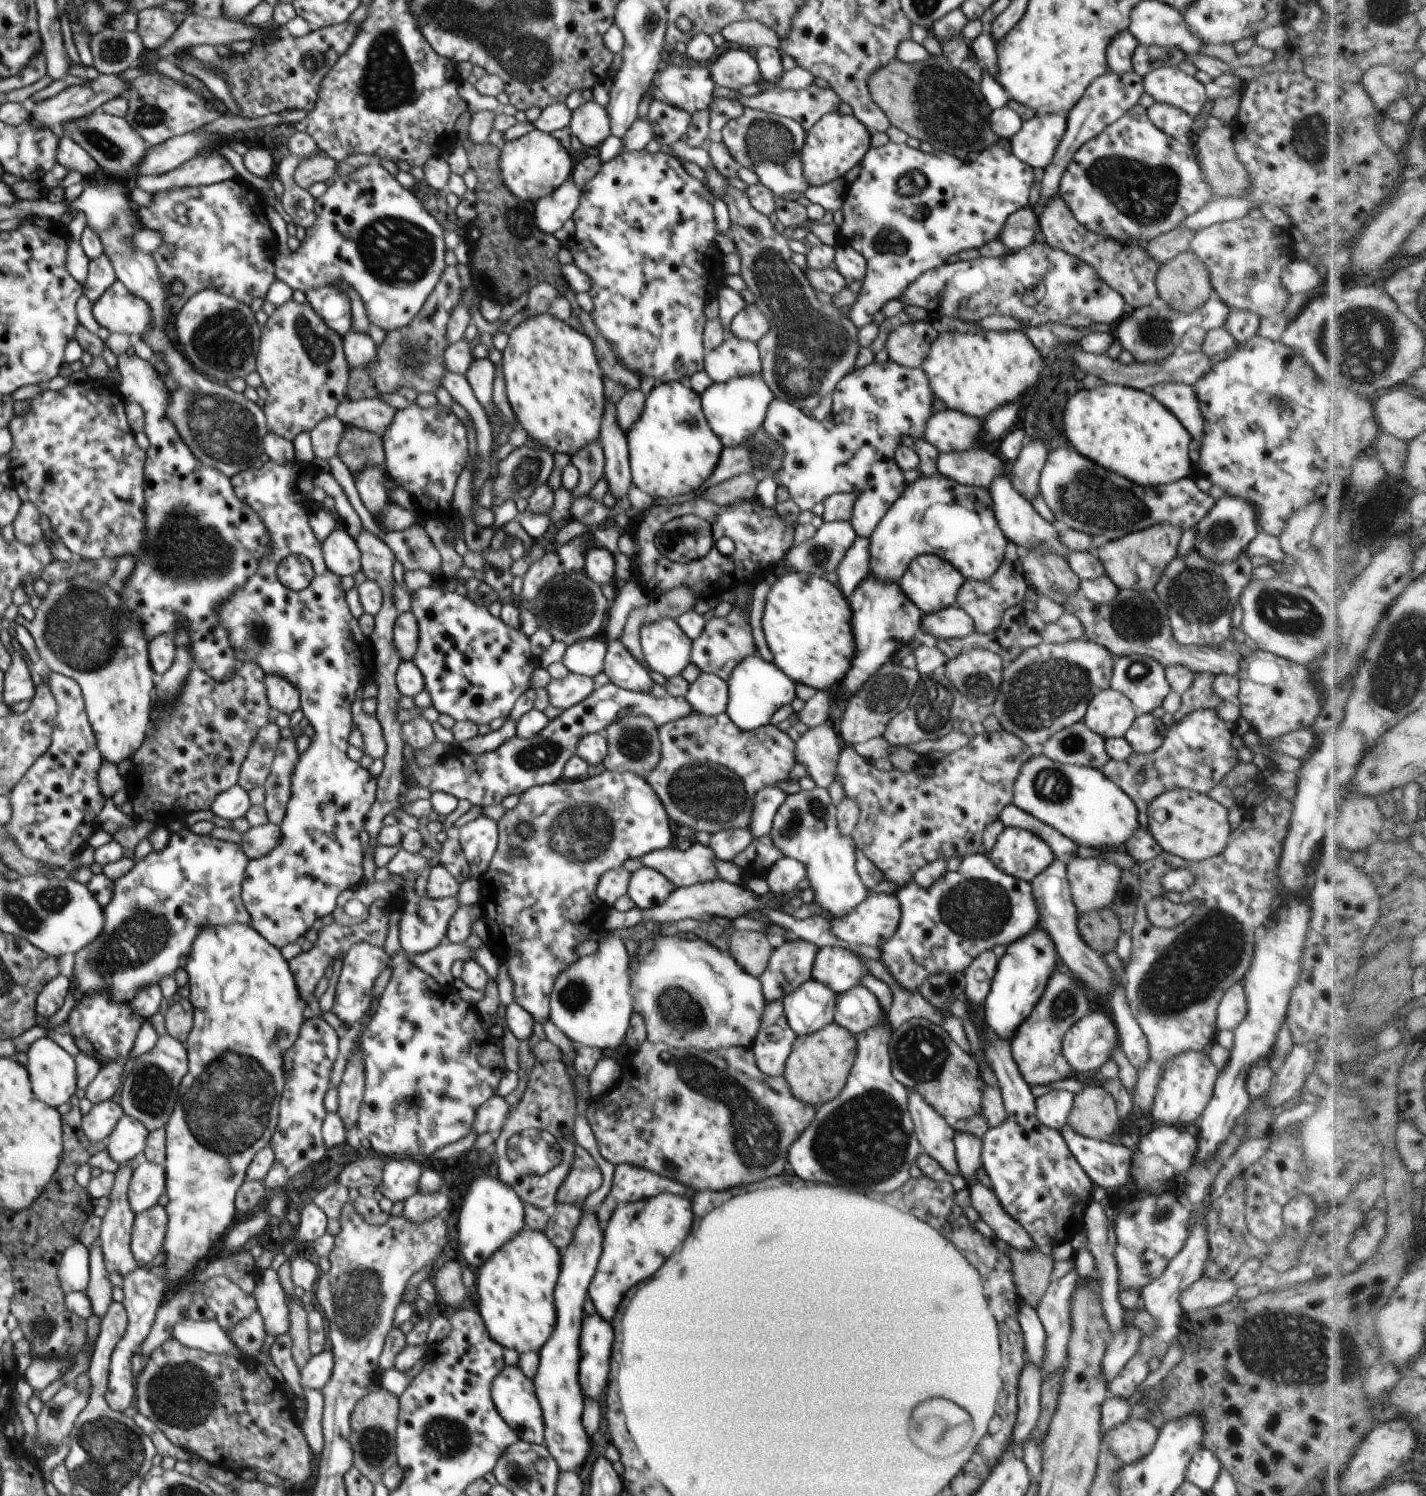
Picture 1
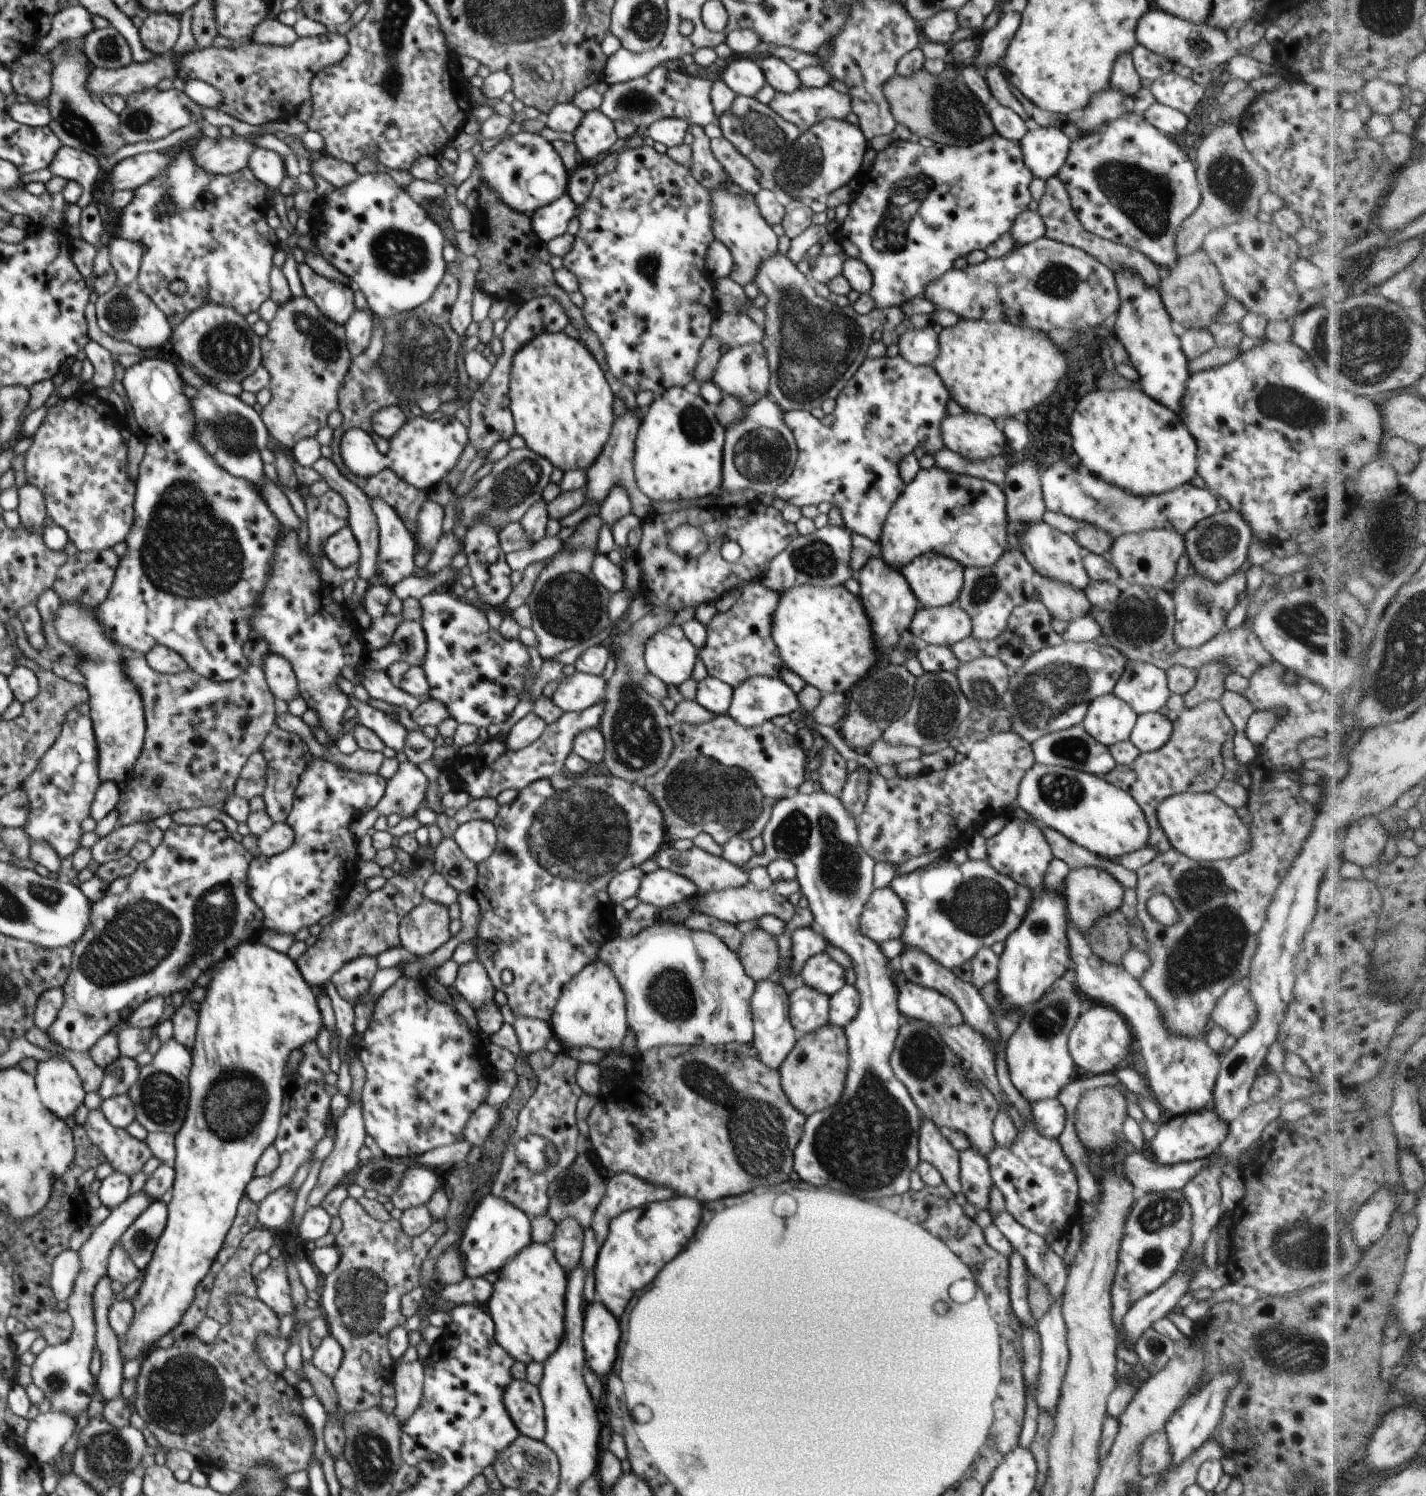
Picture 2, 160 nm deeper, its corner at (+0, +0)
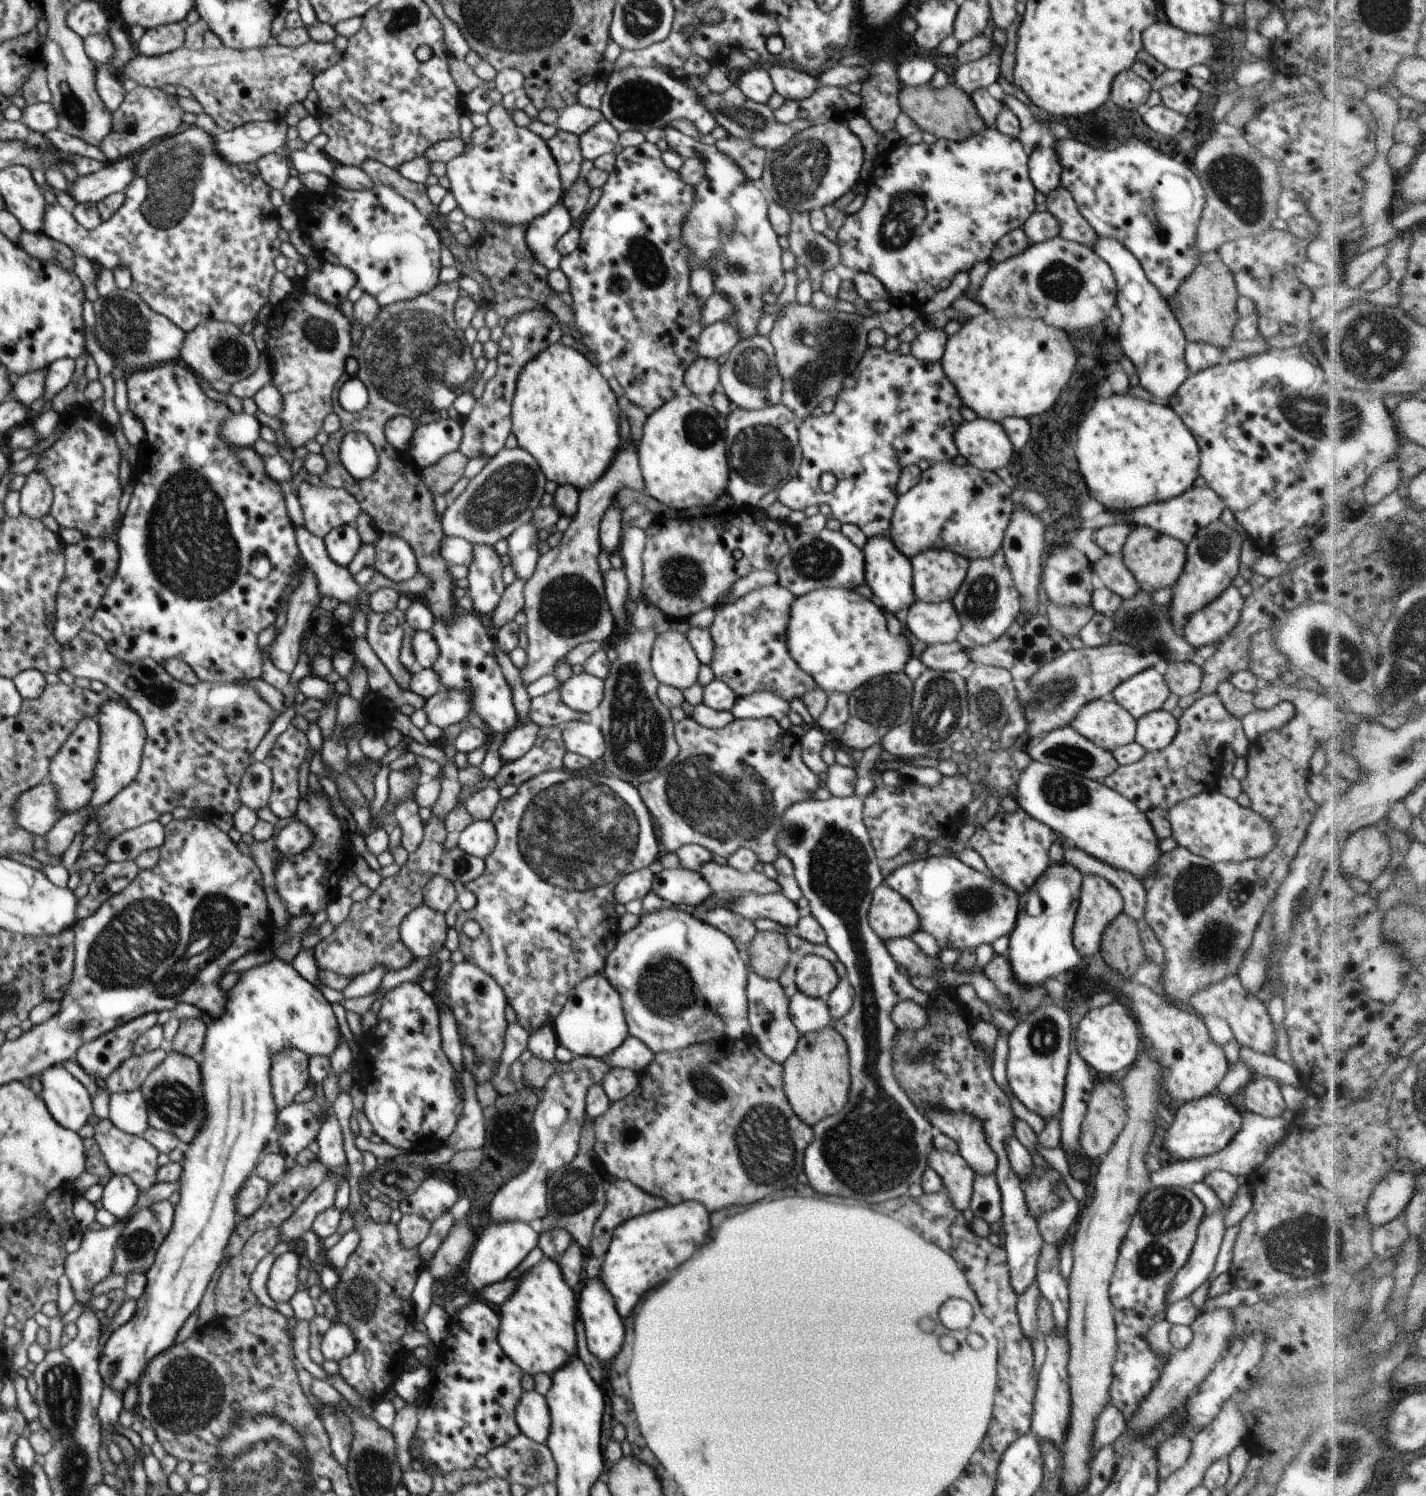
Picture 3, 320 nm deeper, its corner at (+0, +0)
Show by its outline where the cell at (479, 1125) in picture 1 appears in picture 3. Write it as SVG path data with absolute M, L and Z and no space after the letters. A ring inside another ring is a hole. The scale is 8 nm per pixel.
M460 1072L463 1092L463 1113L453 1133L444 1140L444 1147L453 1151L482 1149L485 1143L486 1118L476 1096L476 1082L471 1072Z

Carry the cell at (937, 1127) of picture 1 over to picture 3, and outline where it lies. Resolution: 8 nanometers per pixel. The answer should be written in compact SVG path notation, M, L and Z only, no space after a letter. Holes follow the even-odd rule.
M932 1149L928 1157L928 1164L943 1180L943 1186L948 1190L951 1203L960 1211L969 1207L975 1172L971 1166L959 1155L940 1149Z

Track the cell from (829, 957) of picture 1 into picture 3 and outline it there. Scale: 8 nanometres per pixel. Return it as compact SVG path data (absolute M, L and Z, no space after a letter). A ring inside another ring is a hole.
M804 955L797 964L795 983L798 991L812 998L826 998L838 984L834 965L820 955Z

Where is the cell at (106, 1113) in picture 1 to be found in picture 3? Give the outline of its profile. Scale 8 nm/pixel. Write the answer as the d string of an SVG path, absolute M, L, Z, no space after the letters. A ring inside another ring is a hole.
M142 1091L113 1093L109 1097L109 1119L124 1132L143 1136L149 1127L146 1099Z

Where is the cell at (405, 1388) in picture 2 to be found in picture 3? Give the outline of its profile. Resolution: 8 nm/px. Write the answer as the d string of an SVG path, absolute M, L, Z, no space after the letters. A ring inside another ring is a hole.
M418 1399L412 1405L406 1404L395 1419L391 1433L395 1440L397 1459L402 1470L406 1470L414 1460L411 1455L411 1440L415 1437L420 1414L418 1414Z

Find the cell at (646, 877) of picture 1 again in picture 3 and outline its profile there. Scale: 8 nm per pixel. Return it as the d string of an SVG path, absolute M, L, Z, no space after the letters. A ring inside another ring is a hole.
M680 866L664 869L653 880L652 891L664 900L676 906L701 906L713 893L710 884L698 871L691 871Z

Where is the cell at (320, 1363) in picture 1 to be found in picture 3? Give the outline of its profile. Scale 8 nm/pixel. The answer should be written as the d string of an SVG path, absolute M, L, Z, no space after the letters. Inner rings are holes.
M340 1320L332 1322L321 1340L321 1351L325 1360L340 1362L350 1356L356 1348L356 1339L352 1329Z

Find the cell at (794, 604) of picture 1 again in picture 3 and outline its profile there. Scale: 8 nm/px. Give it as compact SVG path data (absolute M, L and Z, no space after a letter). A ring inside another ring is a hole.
M826 587L809 591L808 594L796 597L791 604L787 624L789 653L805 673L812 675L816 684L827 695L832 693L850 694L872 677L902 672L908 660L913 656L910 641L902 633L890 634L886 627L884 613L876 600L866 599L853 590Z

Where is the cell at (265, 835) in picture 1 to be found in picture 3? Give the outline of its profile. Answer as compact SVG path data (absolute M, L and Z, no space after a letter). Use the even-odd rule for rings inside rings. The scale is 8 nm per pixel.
M293 821L278 832L274 837L275 850L291 857L303 853L314 842L313 830L302 821Z

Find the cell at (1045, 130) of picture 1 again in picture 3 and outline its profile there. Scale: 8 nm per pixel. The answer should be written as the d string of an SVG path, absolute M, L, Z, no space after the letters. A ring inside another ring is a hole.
M1038 146L1029 156L1029 177L1035 189L1049 195L1061 186L1061 166L1051 146Z

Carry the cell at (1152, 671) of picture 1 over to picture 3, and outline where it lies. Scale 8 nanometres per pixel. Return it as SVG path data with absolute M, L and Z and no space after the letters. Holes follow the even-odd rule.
M1152 667L1121 682L1109 697L1138 720L1149 712L1162 709L1170 693L1163 675Z

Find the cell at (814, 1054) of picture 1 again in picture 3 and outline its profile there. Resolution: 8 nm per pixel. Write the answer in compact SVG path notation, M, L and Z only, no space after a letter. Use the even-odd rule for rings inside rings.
M834 1026L800 1035L794 1052L783 1062L783 1085L796 1116L806 1124L816 1124L840 1112L848 1102L851 1087L849 1050Z

